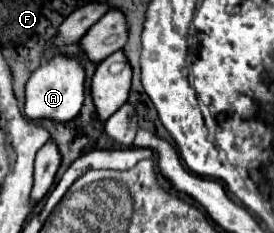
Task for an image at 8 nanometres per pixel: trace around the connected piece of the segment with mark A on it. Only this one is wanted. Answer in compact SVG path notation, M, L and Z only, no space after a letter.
M63 55L53 57L51 61L41 65L37 71L27 81L25 87L25 117L35 121L35 119L51 119L57 123L67 123L71 121L79 109L83 107L83 91L85 91L85 71L79 59L69 59Z

